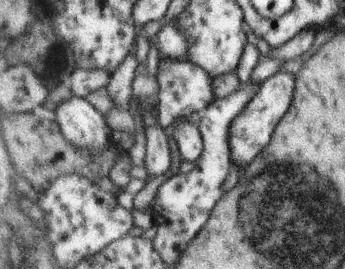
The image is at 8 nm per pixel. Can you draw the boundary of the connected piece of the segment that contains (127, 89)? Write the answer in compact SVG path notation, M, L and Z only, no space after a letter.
M137 45L132 46L120 68L109 73L109 91L119 107L130 107L134 96L134 80L138 75L140 60L136 56Z

